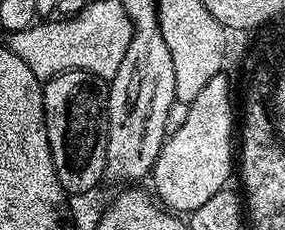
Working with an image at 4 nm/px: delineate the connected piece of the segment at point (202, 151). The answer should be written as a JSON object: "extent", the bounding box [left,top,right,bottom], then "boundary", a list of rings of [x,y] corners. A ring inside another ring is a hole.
{"extent":[152,73,235,212],"boundary":[[[224,73],[216,74],[203,92],[195,96],[187,108],[187,120],[179,132],[169,134],[161,146],[153,165],[152,189],[162,206],[174,212],[192,212],[215,192],[226,189],[229,173],[235,170],[235,114],[233,98],[229,95],[229,82]]]}

